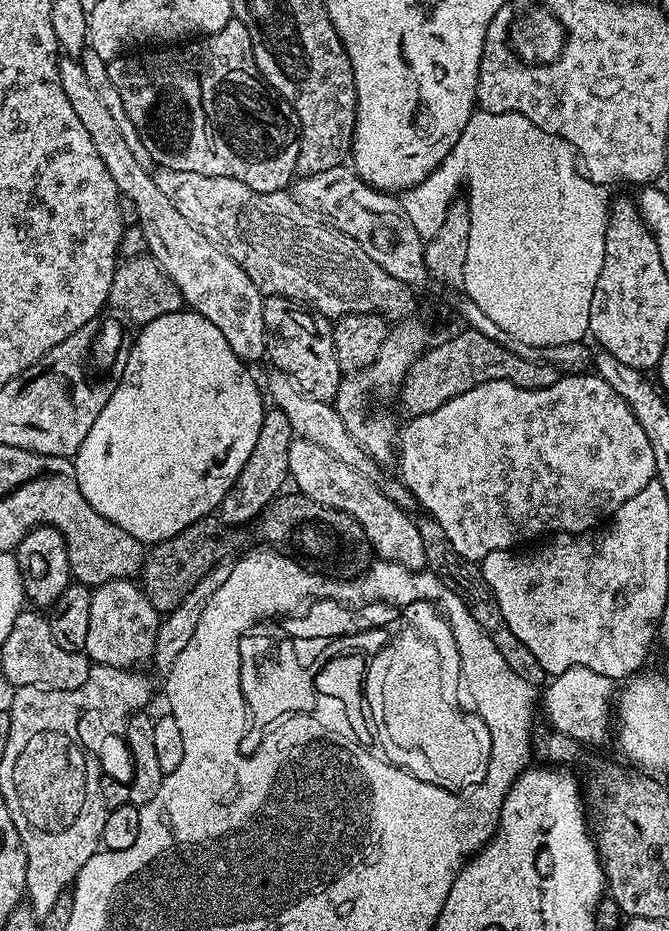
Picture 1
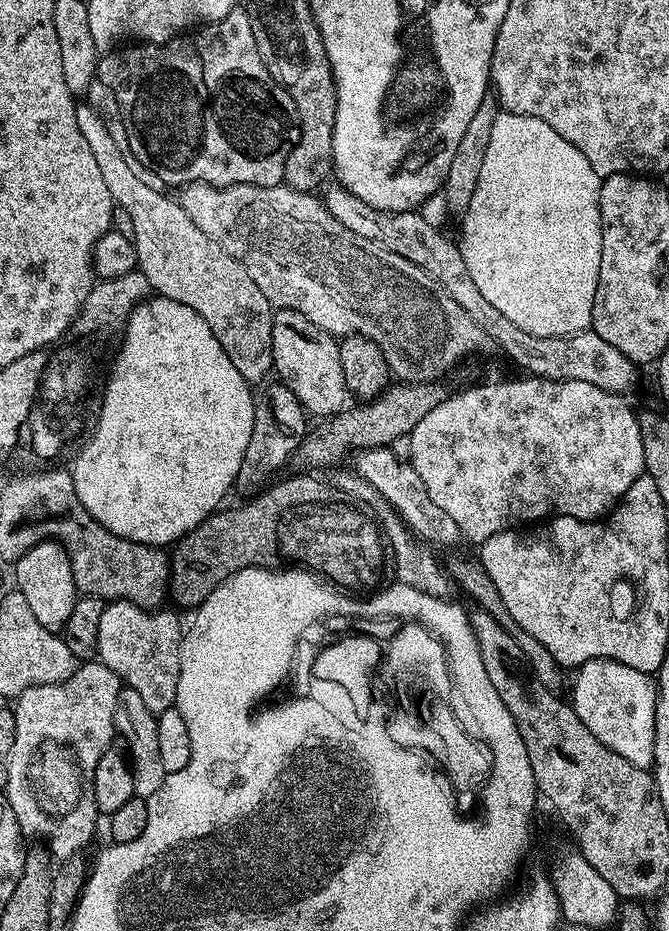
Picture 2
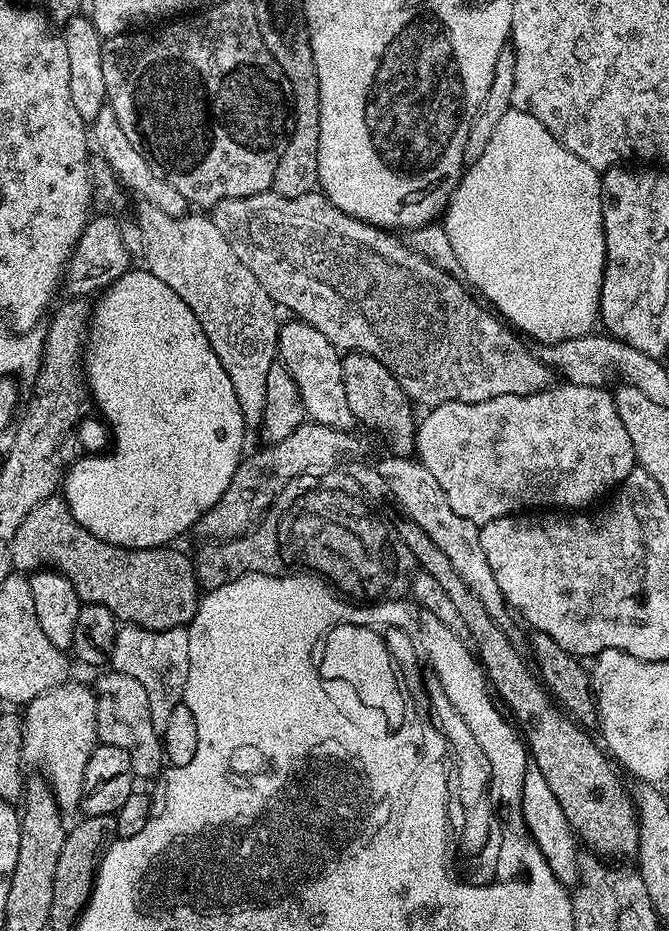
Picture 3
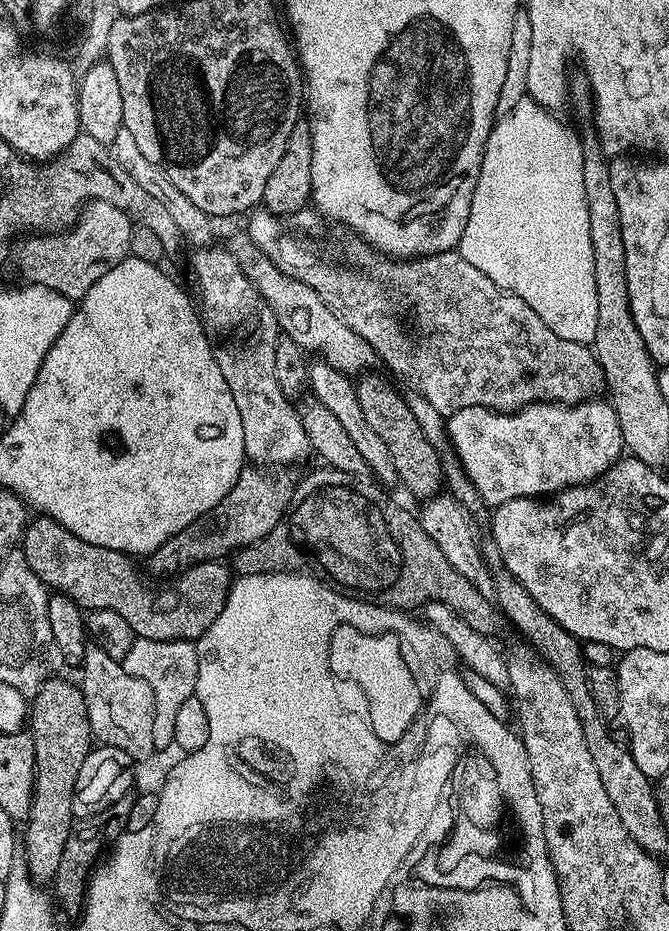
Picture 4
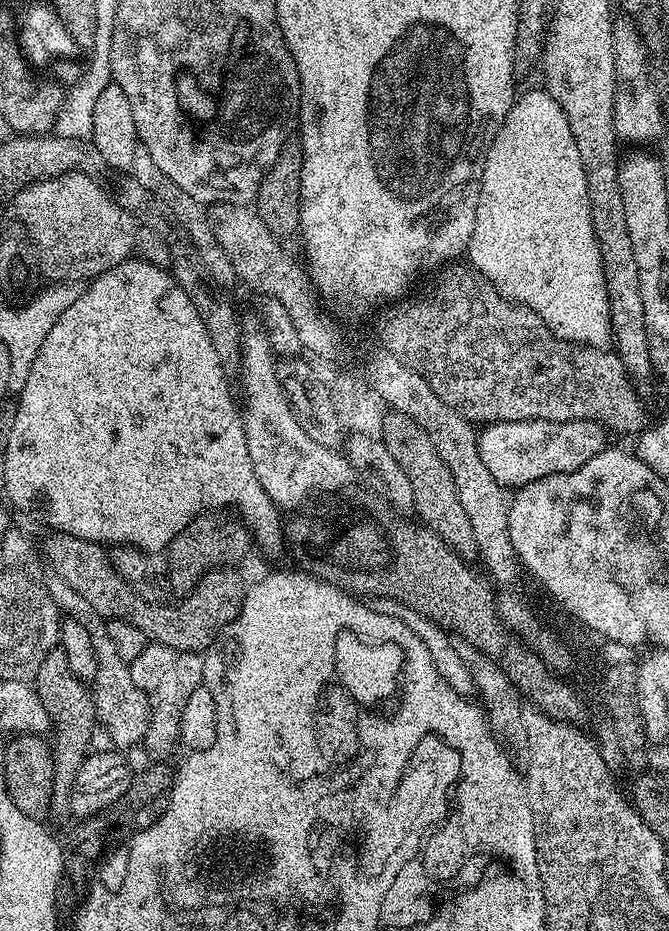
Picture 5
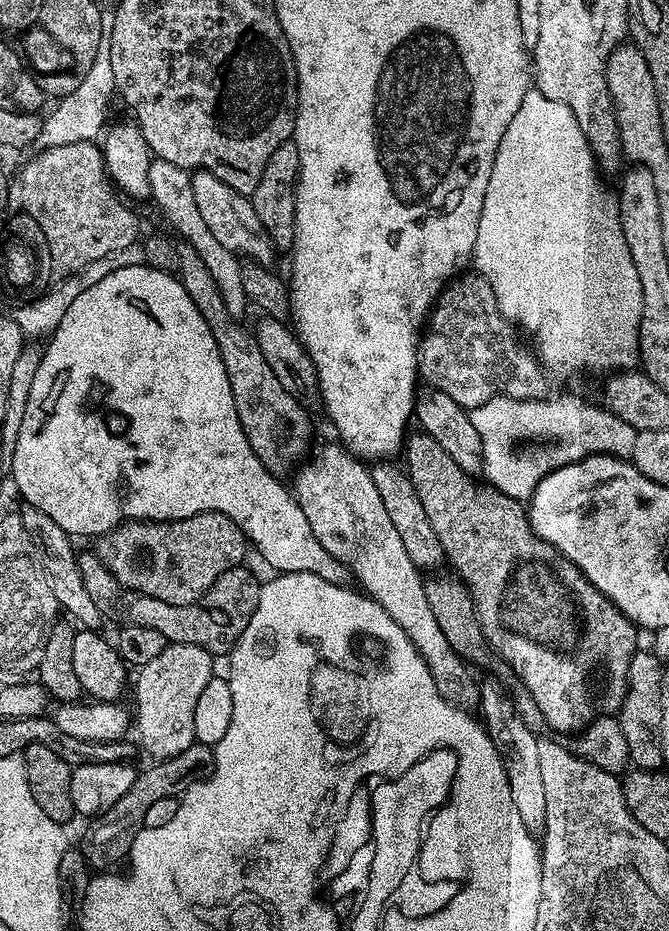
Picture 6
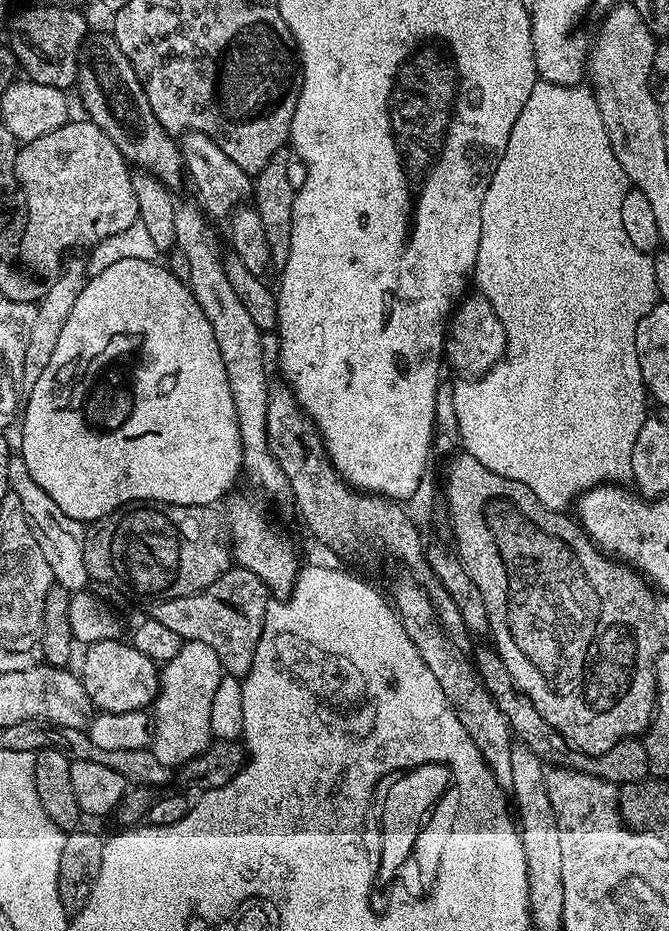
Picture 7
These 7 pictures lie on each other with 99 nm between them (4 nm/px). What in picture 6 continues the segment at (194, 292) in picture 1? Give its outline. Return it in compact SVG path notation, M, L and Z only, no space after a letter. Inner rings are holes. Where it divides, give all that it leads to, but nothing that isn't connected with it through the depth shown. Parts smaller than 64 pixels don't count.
M336 444L326 445L296 478L294 495L300 501L300 506L310 522L313 541L320 546L336 544L332 548L333 554L342 563L348 564L349 570L360 579L359 587L371 596L378 606L382 606L382 610L386 610L388 617L403 630L404 639L411 642L418 654L422 654L430 679L436 684L437 693L443 696L445 701L461 709L476 708L480 704L480 684L471 676L473 673L464 657L454 651L446 640L442 626L438 626L438 618L434 618L434 610L430 610L430 602L426 602L425 581L420 578L421 569L417 568L410 554L406 554L406 546L402 546L402 537L398 535L398 530L394 530L394 522L390 522L390 514L386 514L382 506L382 496L374 486L369 469L347 448Z

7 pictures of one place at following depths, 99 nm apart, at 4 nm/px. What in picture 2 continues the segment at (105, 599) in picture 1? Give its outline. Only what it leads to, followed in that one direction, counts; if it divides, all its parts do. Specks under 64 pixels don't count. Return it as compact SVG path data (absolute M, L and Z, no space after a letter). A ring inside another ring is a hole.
M125 600L105 603L98 622L96 647L99 663L114 670L146 702L146 710L157 714L175 705L180 673L182 623L174 613L164 611L139 608Z

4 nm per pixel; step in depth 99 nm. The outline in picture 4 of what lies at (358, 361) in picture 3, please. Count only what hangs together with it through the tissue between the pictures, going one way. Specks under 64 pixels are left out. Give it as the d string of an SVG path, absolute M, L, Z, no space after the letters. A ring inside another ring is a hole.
M364 374L355 381L358 394L358 406L362 406L362 414L366 422L382 442L386 442L386 450L394 462L397 481L412 496L431 498L441 491L445 483L441 453L422 434L422 426L418 426L418 418L414 418L414 410L410 410L407 399L396 393L397 385L391 379L386 380L376 374Z

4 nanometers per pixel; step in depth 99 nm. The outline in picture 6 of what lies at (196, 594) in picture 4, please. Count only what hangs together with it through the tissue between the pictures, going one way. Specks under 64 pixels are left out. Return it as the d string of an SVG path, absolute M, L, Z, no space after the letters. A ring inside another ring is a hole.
M81 551L78 563L82 570L82 582L86 582L86 594L90 594L90 602L98 606L101 617L120 620L121 625L150 626L150 630L158 630L173 644L203 644L213 654L227 653L235 645L258 606L261 581L255 580L244 566L223 572L200 600L186 606L174 606L124 588L110 574L110 570L106 570L95 551Z

